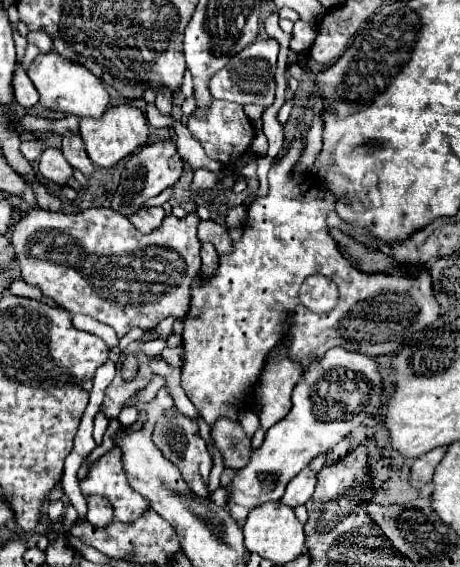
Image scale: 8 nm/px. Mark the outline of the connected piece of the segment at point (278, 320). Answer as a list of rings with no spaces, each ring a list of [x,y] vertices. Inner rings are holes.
[[[297,126],[293,144],[277,166],[269,170],[269,192],[263,198],[255,198],[247,210],[245,232],[239,242],[233,244],[231,254],[223,254],[217,272],[211,278],[193,278],[191,282],[191,308],[183,328],[183,374],[181,386],[191,398],[199,414],[209,426],[215,426],[219,418],[237,422],[239,412],[253,406],[253,390],[265,368],[269,352],[279,344],[289,346],[287,356],[301,364],[303,370],[317,362],[329,348],[341,346],[349,352],[359,352],[371,358],[383,354],[395,354],[403,344],[425,326],[439,320],[439,302],[433,294],[433,282],[429,270],[419,274],[407,272],[405,266],[397,266],[391,274],[367,274],[353,266],[339,250],[327,228],[327,214],[335,212],[337,198],[329,184],[319,178],[299,178],[295,166],[303,154],[305,128]],[[311,274],[323,274],[339,286],[339,302],[327,314],[315,314],[307,310],[299,300],[299,288]]]

